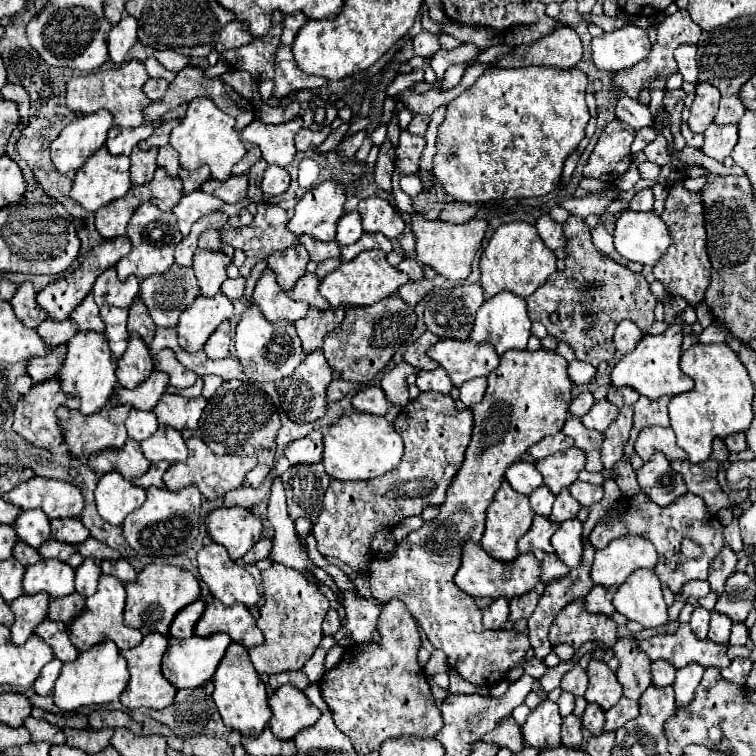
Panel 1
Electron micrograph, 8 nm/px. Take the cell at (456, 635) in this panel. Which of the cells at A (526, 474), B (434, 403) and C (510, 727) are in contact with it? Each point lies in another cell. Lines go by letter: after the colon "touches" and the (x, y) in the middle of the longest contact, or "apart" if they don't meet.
A: touches (509, 467)
B: touches (464, 455)
C: apart

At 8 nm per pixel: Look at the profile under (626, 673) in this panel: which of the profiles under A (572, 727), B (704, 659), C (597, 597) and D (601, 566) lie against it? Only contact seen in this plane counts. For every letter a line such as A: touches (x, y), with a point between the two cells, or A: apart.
A: apart
B: touches (644, 652)
C: apart
D: apart

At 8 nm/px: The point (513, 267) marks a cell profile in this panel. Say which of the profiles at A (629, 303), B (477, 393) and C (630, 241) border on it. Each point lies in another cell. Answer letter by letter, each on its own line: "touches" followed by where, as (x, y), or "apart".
A: touches (539, 287)
B: apart
C: apart

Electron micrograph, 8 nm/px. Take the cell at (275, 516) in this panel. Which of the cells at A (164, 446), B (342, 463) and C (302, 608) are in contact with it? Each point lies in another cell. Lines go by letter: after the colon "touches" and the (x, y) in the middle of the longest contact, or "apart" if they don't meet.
A: apart
B: apart
C: touches (287, 566)

